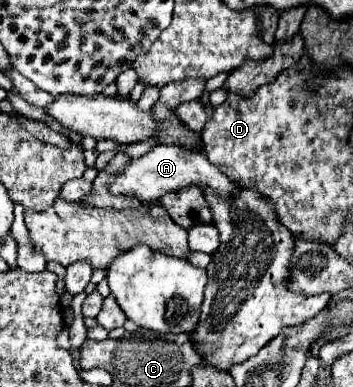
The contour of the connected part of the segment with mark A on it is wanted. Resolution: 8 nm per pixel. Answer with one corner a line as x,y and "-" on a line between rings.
157,145
147,155
139,157
139,159
133,159
119,175
113,177
109,189
113,193
117,193
117,195
119,193
133,193
143,203
155,203
163,195
179,191
179,189
185,189
189,185
211,187
217,195
223,195
225,199
231,199
239,191
237,185
231,179
227,179
217,167
213,167
207,161
205,153
189,151
189,149
179,147
179,145

